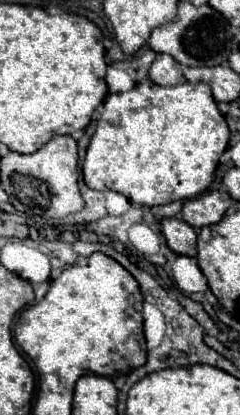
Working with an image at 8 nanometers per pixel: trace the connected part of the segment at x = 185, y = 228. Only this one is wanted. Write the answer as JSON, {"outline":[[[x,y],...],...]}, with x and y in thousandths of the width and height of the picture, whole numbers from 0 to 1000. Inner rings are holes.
{"outline":[[[696,520],[671,535],[671,559],[696,578],[696,593],[713,607],[729,612],[779,612],[779,617],[813,617],[813,559],[804,549],[729,520]]]}

